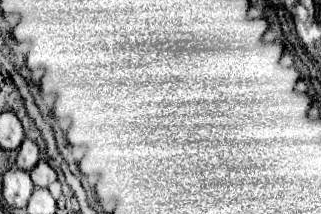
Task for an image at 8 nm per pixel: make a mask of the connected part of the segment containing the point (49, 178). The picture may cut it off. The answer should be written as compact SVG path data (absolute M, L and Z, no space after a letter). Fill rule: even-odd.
M40 161L32 171L30 171L30 177L34 181L36 187L48 187L50 183L56 181L56 171L46 163L46 161Z

